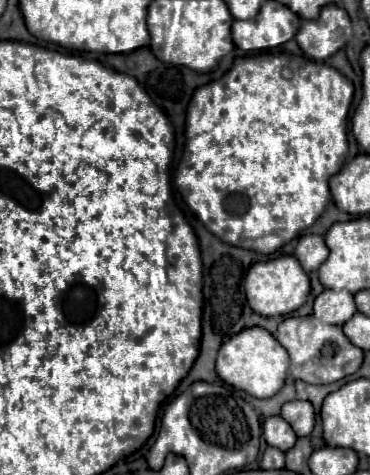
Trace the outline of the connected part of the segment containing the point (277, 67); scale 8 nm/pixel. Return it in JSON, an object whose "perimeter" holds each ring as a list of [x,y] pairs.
{"perimeter":[[[268,51],[238,57],[234,61],[234,67],[222,79],[196,89],[194,97],[188,105],[186,149],[184,149],[184,155],[182,155],[182,161],[178,165],[176,179],[174,179],[182,199],[196,213],[196,217],[204,223],[204,227],[210,233],[214,233],[220,241],[230,243],[234,247],[250,249],[250,251],[256,251],[262,255],[270,255],[270,253],[278,251],[284,243],[292,241],[298,233],[312,227],[312,223],[322,215],[322,211],[330,199],[328,179],[341,170],[348,153],[346,127],[348,127],[348,111],[350,111],[350,103],[352,103],[352,93],[354,93],[352,83],[340,71],[336,71],[334,67],[324,65],[320,61],[310,61],[306,57],[293,56],[286,52],[274,54]]]}

